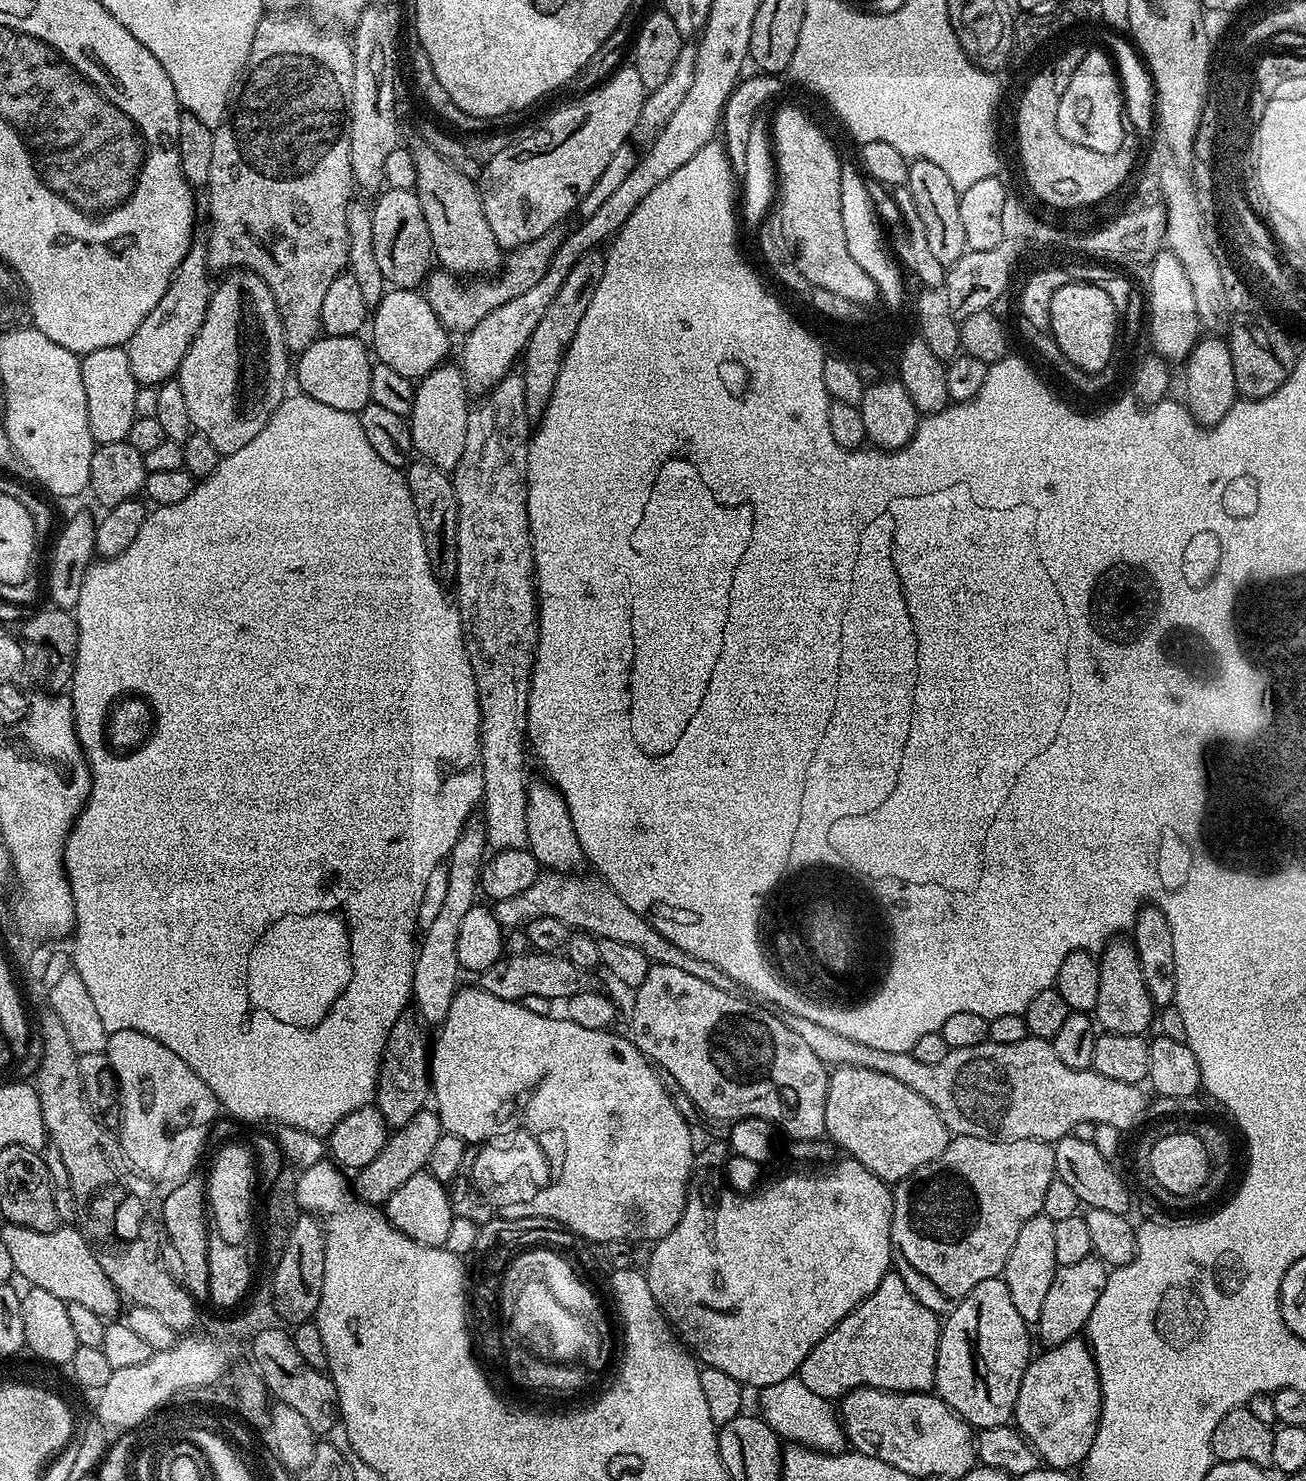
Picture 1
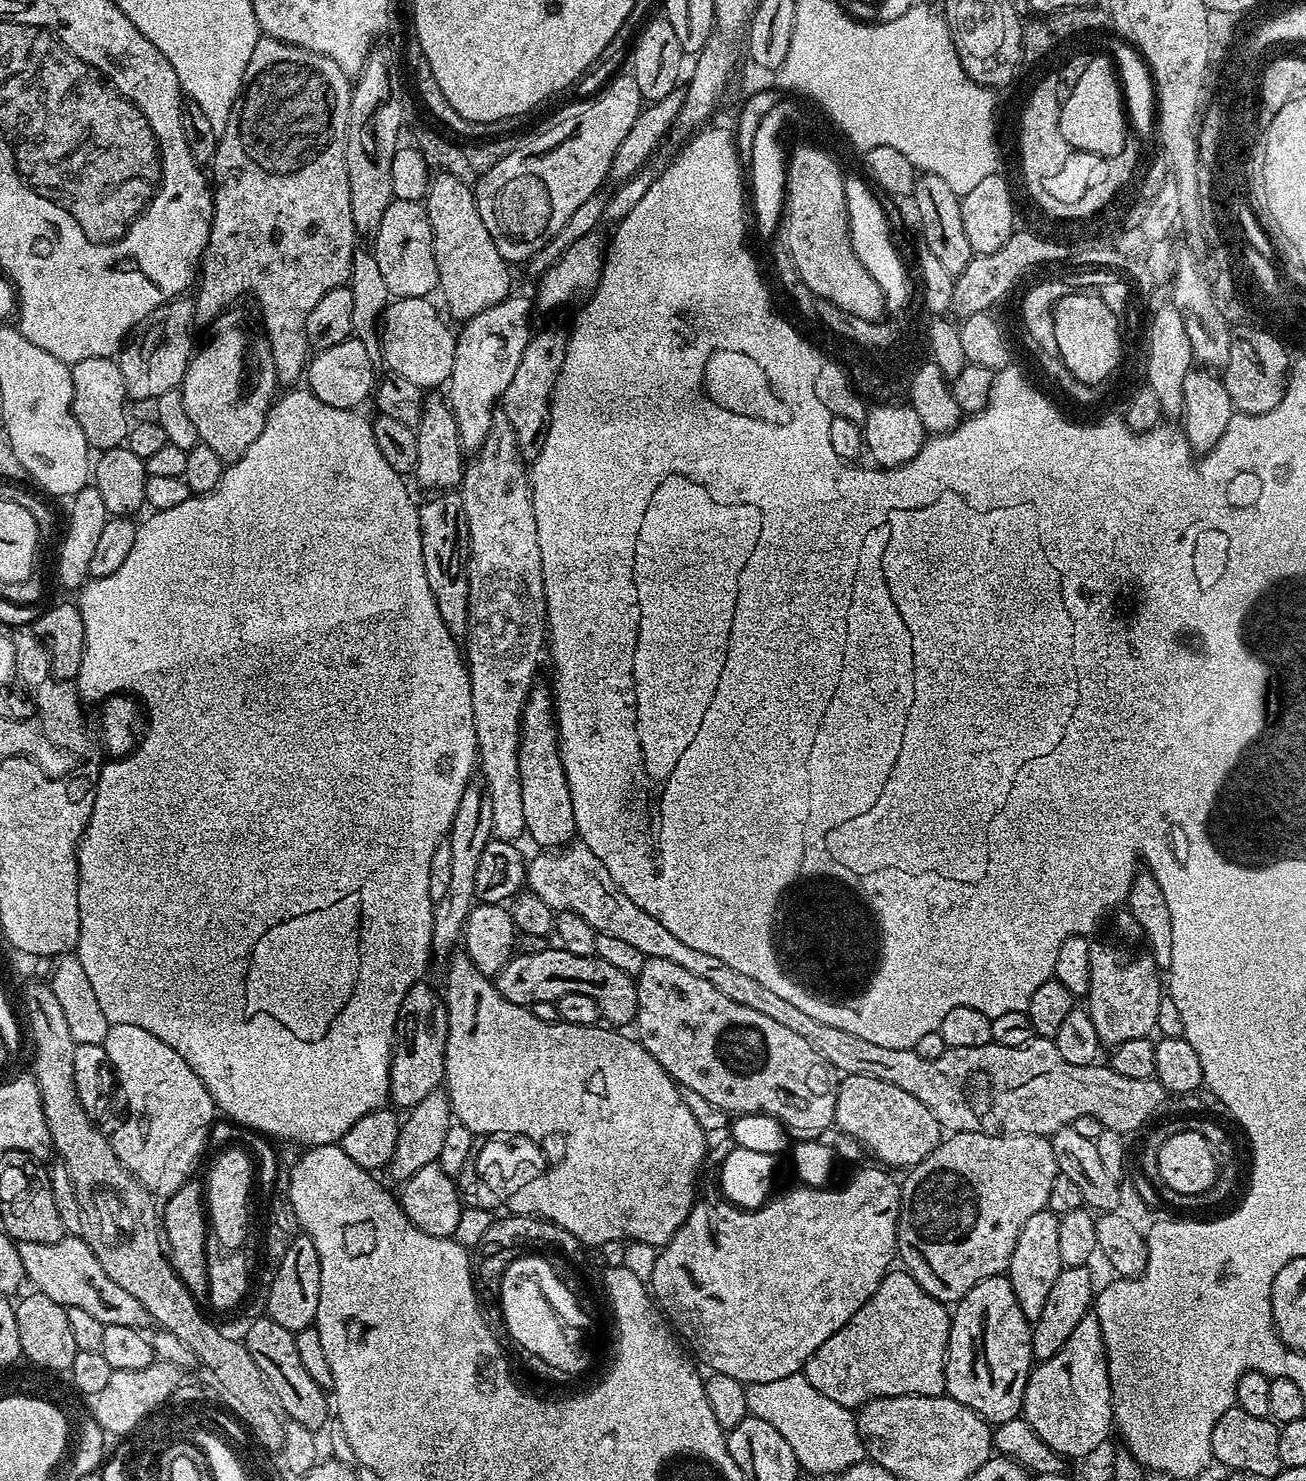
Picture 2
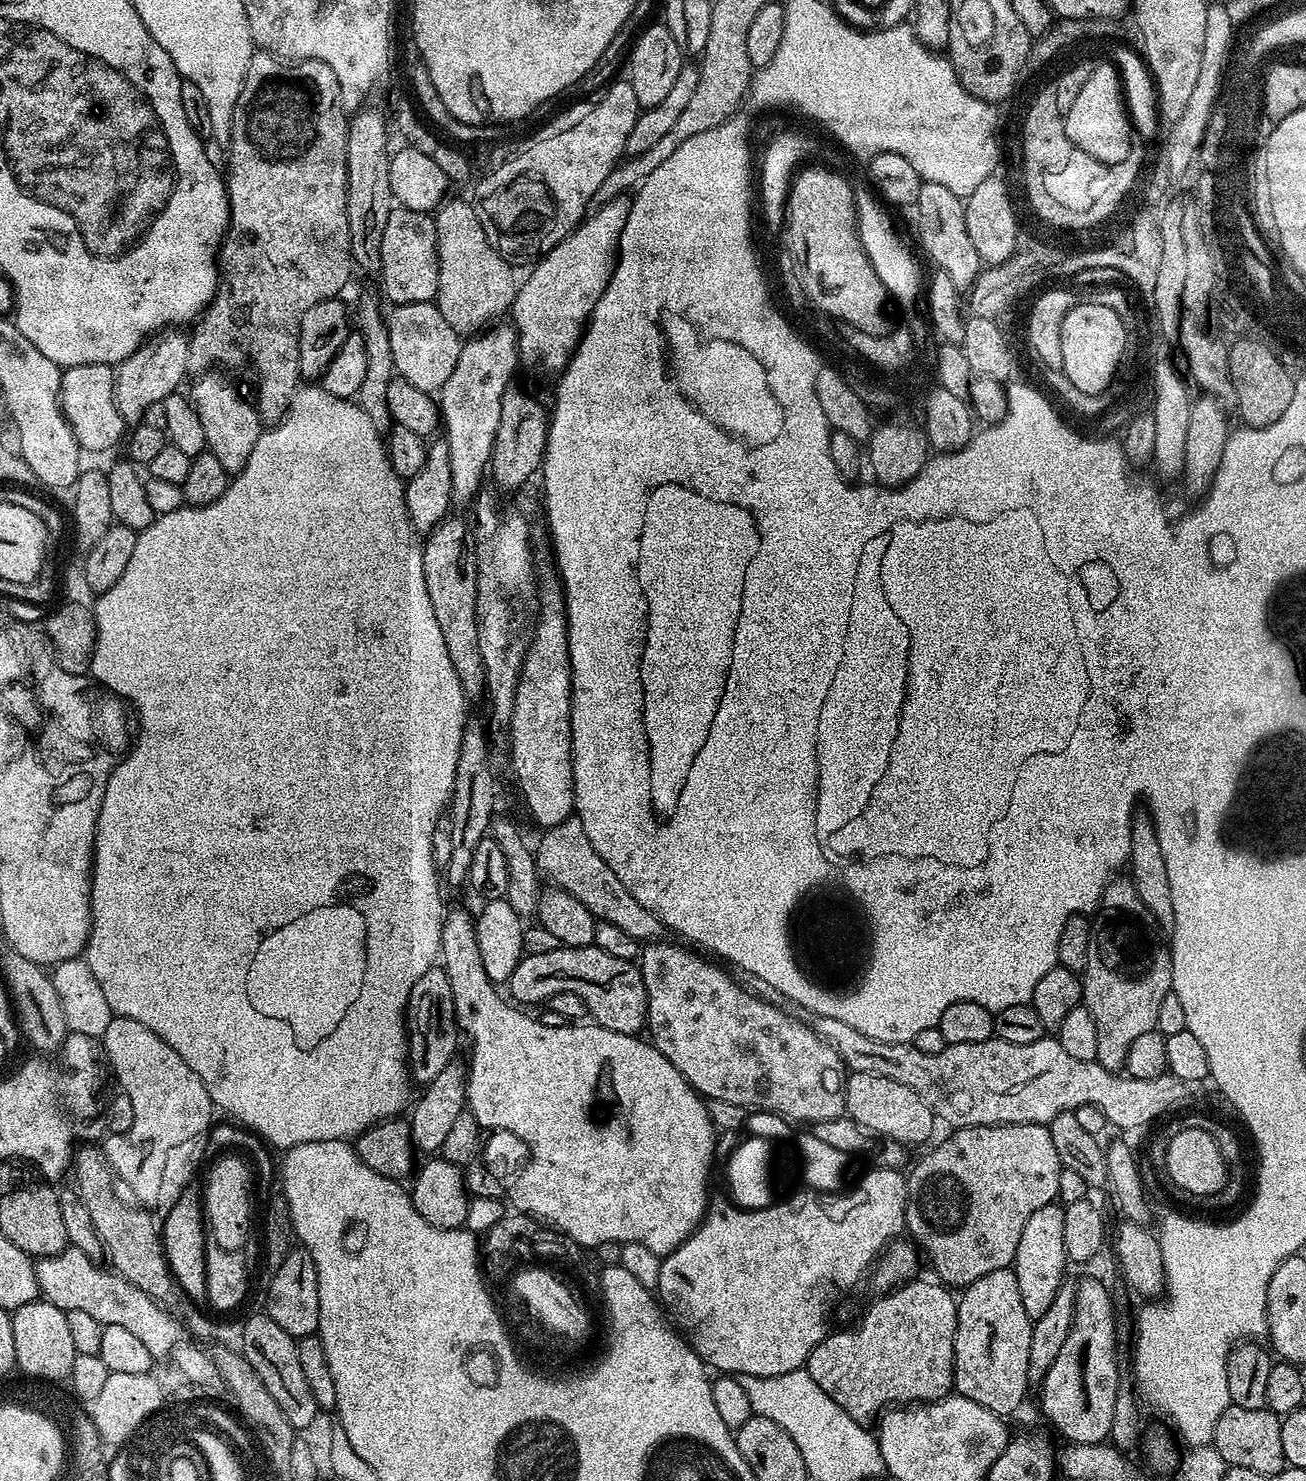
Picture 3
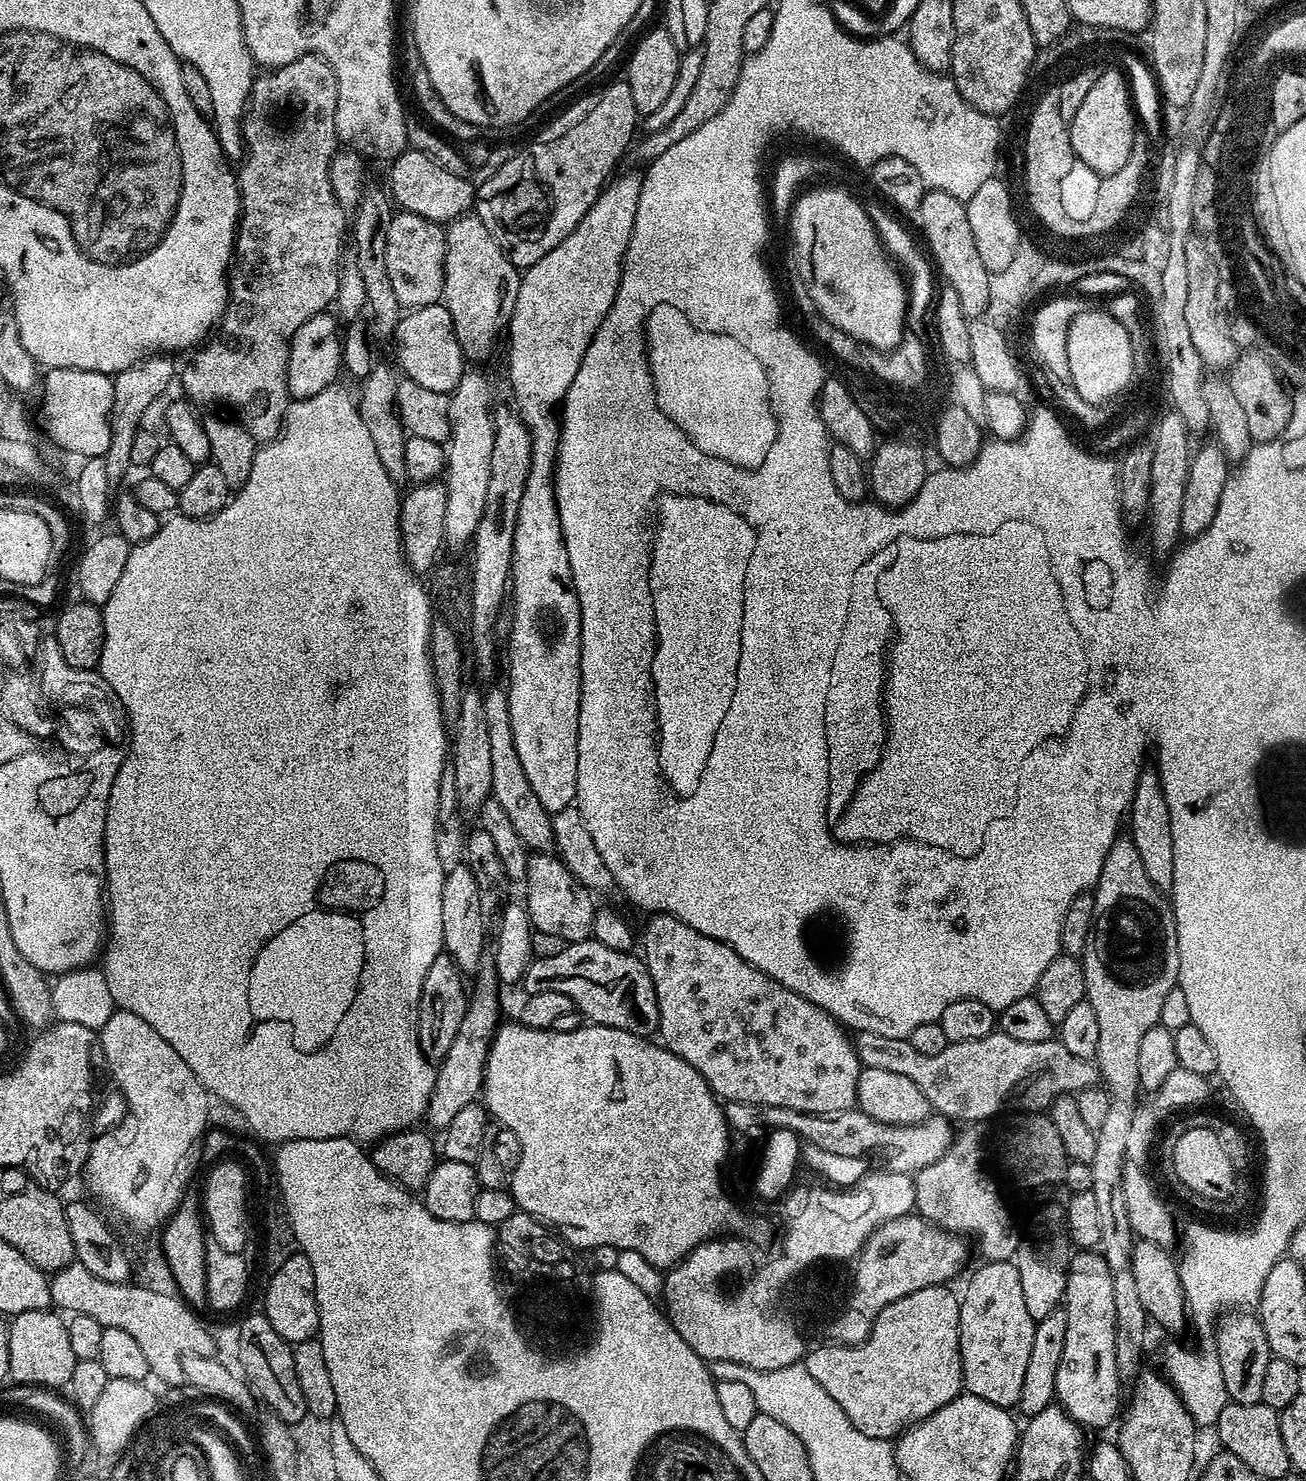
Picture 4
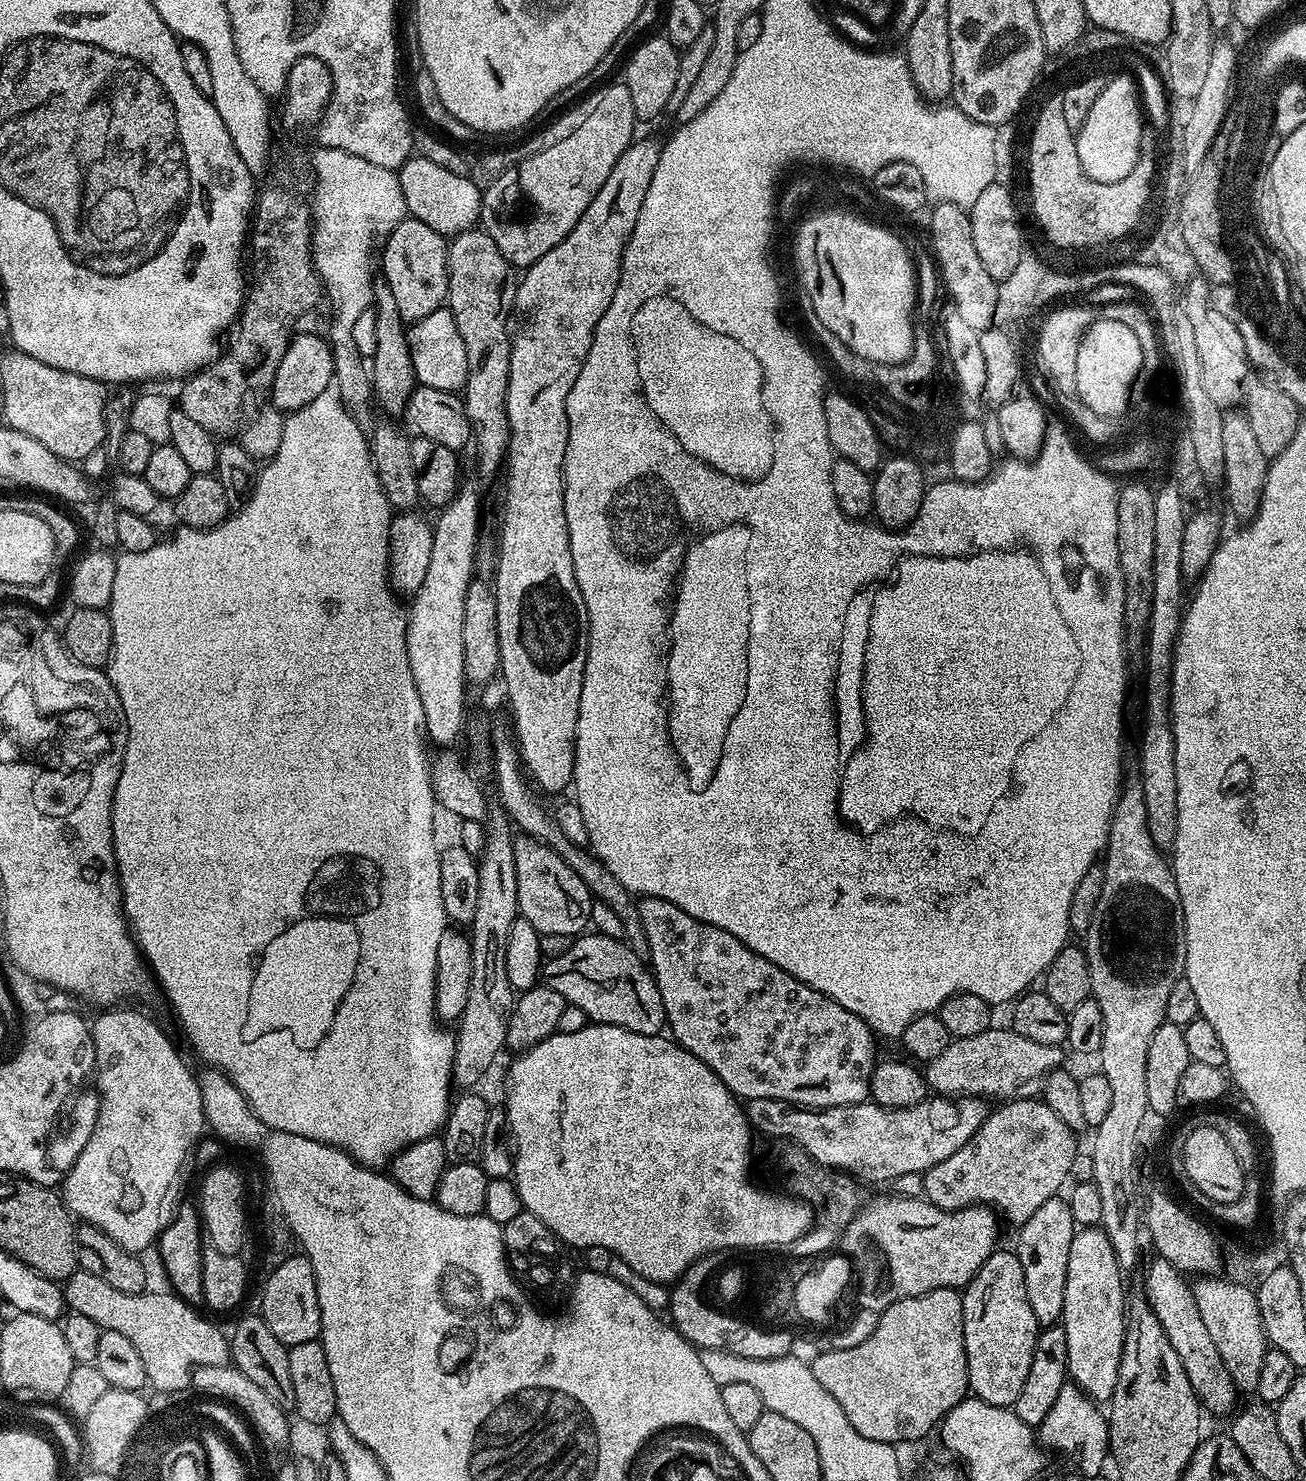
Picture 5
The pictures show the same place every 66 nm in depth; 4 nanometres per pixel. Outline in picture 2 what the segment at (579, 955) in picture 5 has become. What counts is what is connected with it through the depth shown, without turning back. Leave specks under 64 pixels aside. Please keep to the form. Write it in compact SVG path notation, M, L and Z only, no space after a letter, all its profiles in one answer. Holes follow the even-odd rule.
M549 946L541 953L513 955L494 983L502 998L525 1006L554 1002L562 994L571 992L590 994L590 998L598 1002L601 1017L612 1026L631 1025L638 1010L638 990L633 976L610 966L610 962L602 962L602 958L595 955L570 954L559 946Z

